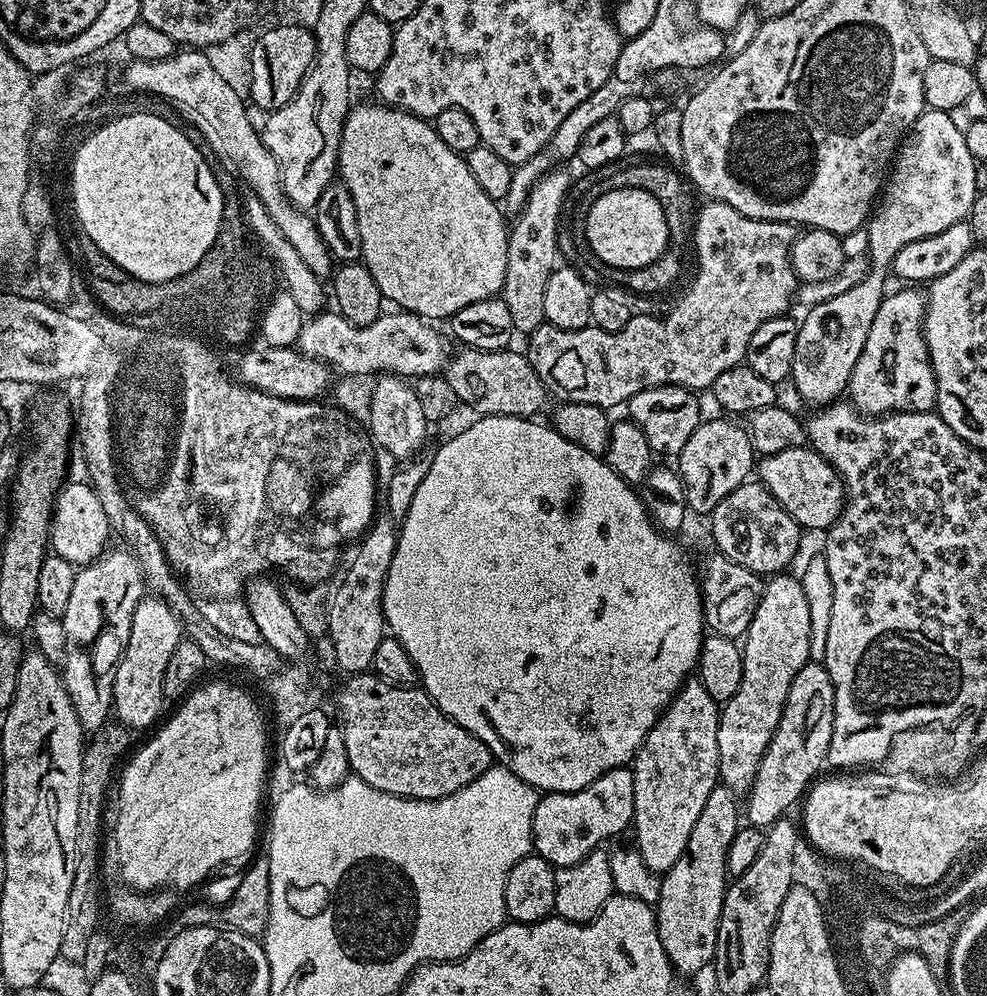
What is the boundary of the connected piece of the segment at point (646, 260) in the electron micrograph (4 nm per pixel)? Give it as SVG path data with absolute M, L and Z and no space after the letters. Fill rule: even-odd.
M616 189L602 194L589 208L585 218L585 237L593 257L610 268L650 266L663 252L669 251L668 218L662 202L646 190Z

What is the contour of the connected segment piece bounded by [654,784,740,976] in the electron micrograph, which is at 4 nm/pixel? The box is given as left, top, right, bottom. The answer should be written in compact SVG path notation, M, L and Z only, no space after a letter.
M723 784L716 785L702 806L686 850L661 877L659 898L654 906L656 925L673 971L682 976L698 973L715 959L719 919L728 885L727 854L740 829L736 800L737 793Z

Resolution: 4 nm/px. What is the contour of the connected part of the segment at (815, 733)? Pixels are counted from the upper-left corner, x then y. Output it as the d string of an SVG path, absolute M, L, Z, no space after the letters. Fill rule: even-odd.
M806 663L798 674L794 674L794 682L790 682L782 718L774 730L774 738L770 738L770 746L766 746L762 762L758 762L752 788L746 793L747 823L751 827L767 830L788 812L787 808L796 799L797 803L807 793L813 781L821 775L820 767L825 767L833 734L834 682L830 682L830 674L823 663Z

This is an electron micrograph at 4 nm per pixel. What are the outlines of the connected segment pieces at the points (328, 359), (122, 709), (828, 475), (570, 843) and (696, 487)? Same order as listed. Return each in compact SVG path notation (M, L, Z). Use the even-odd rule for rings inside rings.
M322 310L305 319L297 340L298 348L306 355L322 360L335 369L340 368L341 373L348 376L393 374L402 378L419 378L439 373L447 365L452 352L443 334L435 329L437 327L433 323L424 320L421 316L414 315L412 312L403 310L390 312L381 313L380 317L372 324L358 327L334 310Z
M152 594L145 595L134 610L134 622L130 622L130 638L126 642L124 657L116 668L112 702L115 719L119 723L132 730L148 727L151 729L161 719L160 707L165 707L166 704L162 682L166 666L181 639L180 619L170 606Z
M811 446L778 450L778 454L763 457L758 464L759 479L764 487L774 494L774 498L798 522L801 529L820 528L826 530L840 516L846 503L844 480Z
M629 767L615 768L595 779L590 786L574 792L543 793L536 801L532 819L535 853L557 869L576 865L601 847L602 842L631 827L634 812L634 780Z
M721 417L701 421L676 457L676 469L684 483L688 508L704 515L710 514L727 494L747 483L756 466L756 453L747 429Z

